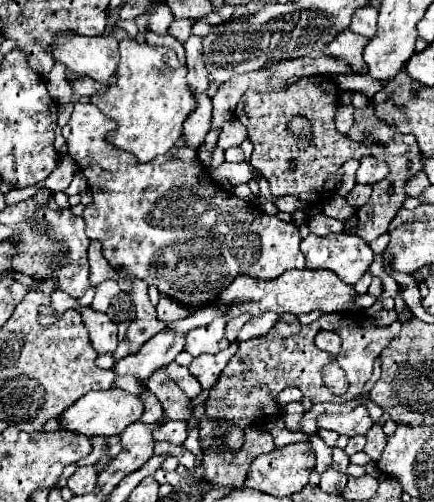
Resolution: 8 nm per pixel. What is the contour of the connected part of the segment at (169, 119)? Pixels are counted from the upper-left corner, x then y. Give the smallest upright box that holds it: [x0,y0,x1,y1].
[91,37,195,163]

